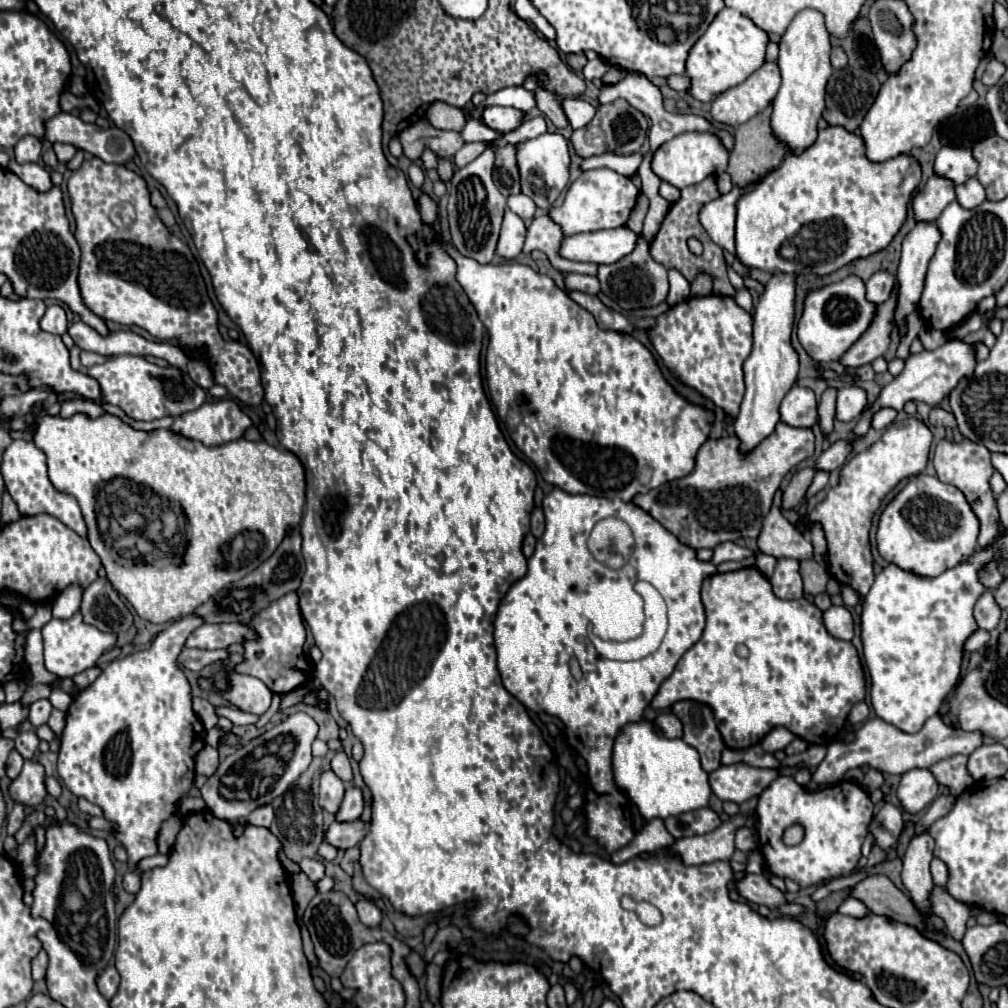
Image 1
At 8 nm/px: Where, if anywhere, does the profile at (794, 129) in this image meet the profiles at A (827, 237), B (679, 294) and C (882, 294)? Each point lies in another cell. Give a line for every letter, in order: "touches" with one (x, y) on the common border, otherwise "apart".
A: touches (807, 147)
B: apart
C: apart

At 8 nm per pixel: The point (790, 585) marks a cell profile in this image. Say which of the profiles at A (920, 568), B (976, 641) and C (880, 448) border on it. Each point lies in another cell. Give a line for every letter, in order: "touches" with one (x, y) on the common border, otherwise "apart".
A: apart
B: apart
C: apart

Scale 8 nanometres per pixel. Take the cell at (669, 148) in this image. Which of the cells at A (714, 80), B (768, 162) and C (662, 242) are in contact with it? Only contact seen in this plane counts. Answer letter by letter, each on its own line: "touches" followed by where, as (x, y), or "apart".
A: apart
B: touches (727, 161)
C: touches (698, 182)

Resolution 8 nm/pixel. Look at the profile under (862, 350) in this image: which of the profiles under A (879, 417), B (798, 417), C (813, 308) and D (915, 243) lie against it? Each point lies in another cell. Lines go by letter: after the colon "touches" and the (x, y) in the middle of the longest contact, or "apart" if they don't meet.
A: apart
B: apart
C: touches (862, 334)
D: touches (896, 304)

